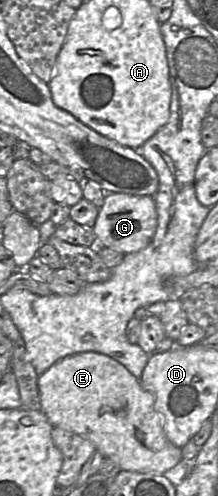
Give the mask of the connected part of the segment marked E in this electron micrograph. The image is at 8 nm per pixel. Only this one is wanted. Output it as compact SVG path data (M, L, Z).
M98 352L66 356L49 367L38 379L41 410L53 427L77 433L89 439L103 457L114 460L121 470L165 474L182 460L181 448L166 437L163 420L157 413L153 395L120 362Z

